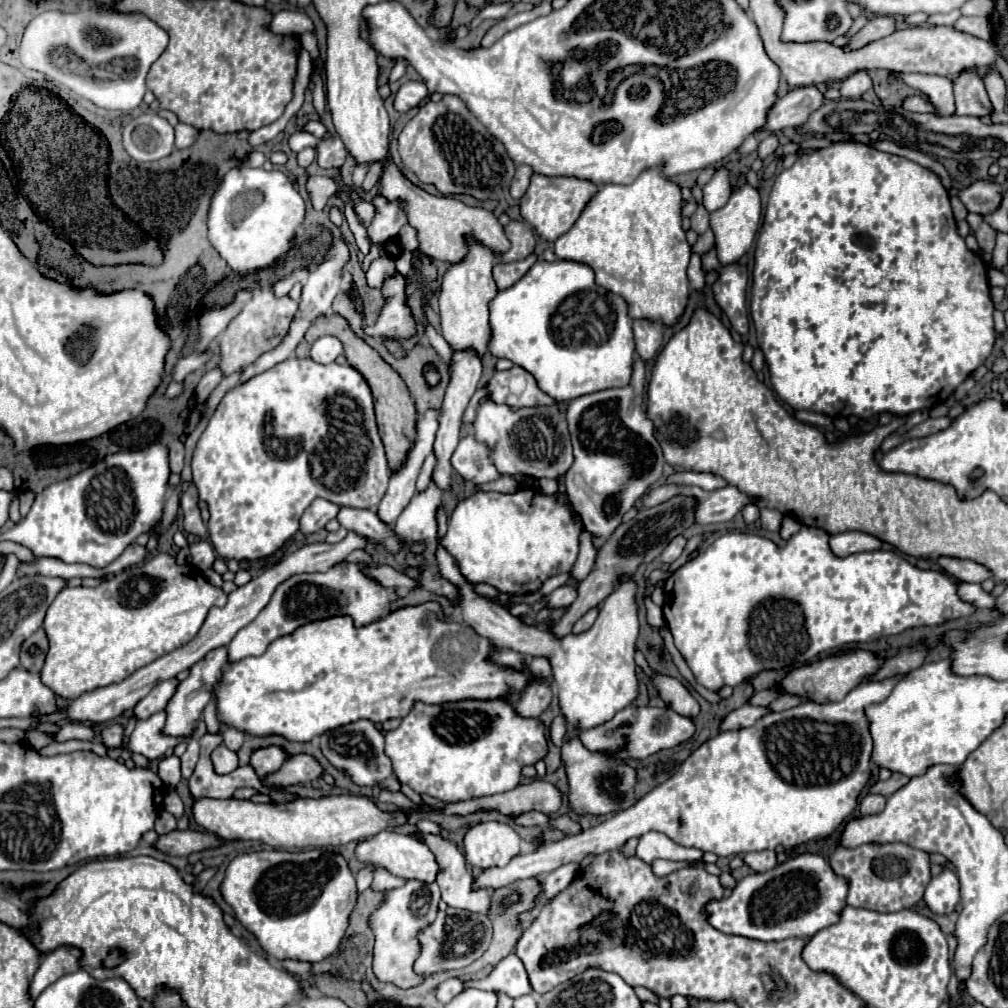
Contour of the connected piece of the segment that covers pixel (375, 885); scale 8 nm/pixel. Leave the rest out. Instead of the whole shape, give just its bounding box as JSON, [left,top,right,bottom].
[371,869,406,892]

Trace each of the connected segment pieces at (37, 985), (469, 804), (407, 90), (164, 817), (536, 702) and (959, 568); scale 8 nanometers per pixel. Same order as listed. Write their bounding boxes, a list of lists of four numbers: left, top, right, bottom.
[[29,947,79,999],[445,779,565,815],[395,81,427,113],[155,811,177,835],[515,657,553,717],[935,557,991,583]]

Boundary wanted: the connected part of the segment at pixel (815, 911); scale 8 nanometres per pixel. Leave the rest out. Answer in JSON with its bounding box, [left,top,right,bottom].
[707,855,847,941]

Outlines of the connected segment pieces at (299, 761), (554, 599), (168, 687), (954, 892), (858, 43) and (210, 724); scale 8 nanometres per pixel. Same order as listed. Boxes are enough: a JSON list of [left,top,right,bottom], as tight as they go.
[[261,755,323,787],[547,585,577,609],[133,677,179,719],[925,869,959,915],[843,17,895,51],[203,699,219,735]]

